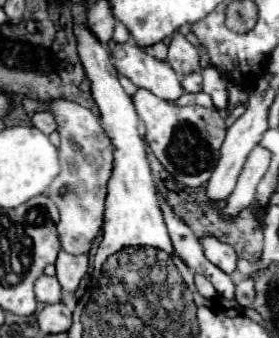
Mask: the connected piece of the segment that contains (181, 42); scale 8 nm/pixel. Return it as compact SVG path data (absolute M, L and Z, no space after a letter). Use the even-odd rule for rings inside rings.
M182 33L172 35L172 41L168 45L168 63L176 69L178 75L188 75L198 69L198 53Z

